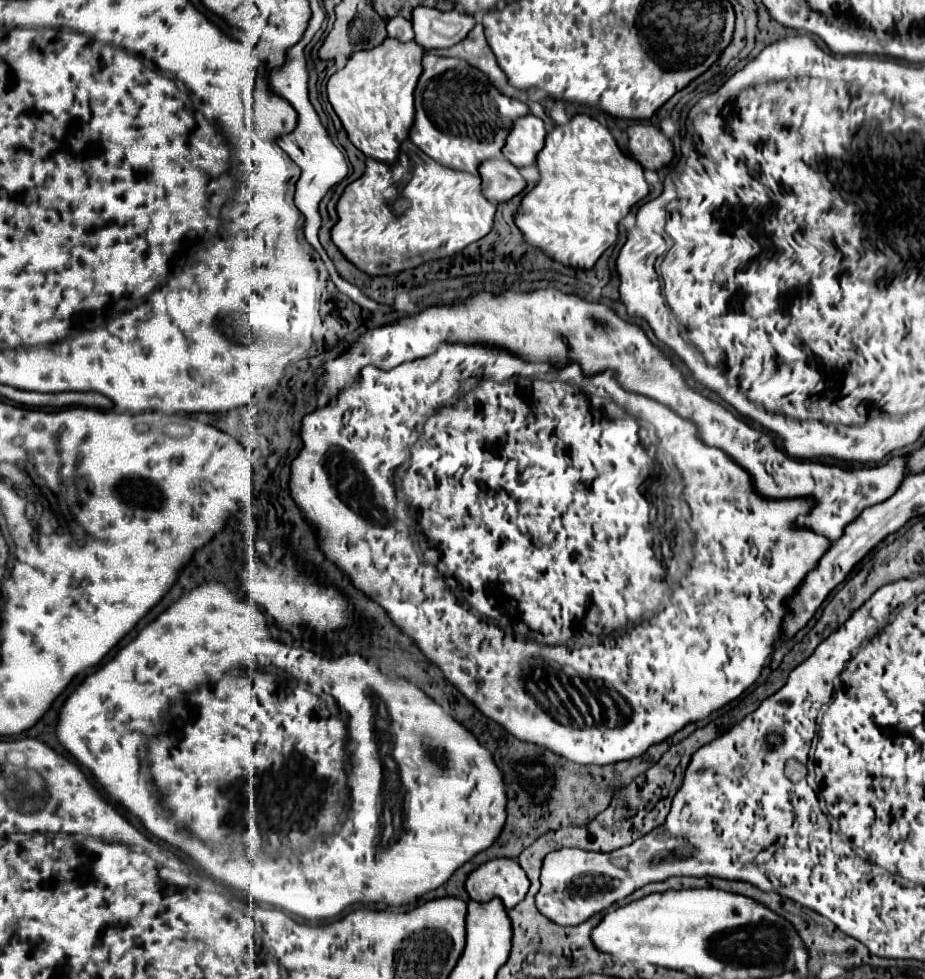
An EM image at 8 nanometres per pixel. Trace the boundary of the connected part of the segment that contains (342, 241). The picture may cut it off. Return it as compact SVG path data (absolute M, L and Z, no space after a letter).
M404 140L396 164L388 166L372 158L366 160L366 172L344 188L336 212L338 222L332 226L330 234L344 258L370 276L388 276L416 268L428 260L454 256L468 244L480 240L492 230L496 206L482 196L480 176L446 168L428 158L410 140Z

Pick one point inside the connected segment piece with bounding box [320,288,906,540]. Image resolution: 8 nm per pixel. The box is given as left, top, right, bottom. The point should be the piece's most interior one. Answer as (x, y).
(532, 325)

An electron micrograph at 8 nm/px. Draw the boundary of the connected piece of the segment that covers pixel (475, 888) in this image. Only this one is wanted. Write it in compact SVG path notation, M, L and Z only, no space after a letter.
M496 858L478 866L466 880L466 890L472 900L484 902L498 896L510 910L524 900L530 880L516 858Z

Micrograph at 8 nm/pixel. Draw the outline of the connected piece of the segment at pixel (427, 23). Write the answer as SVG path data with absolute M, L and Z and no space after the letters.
M418 6L412 12L412 28L414 28L414 40L430 50L430 48L448 48L458 44L476 24L476 18L460 12L440 12L436 8Z

